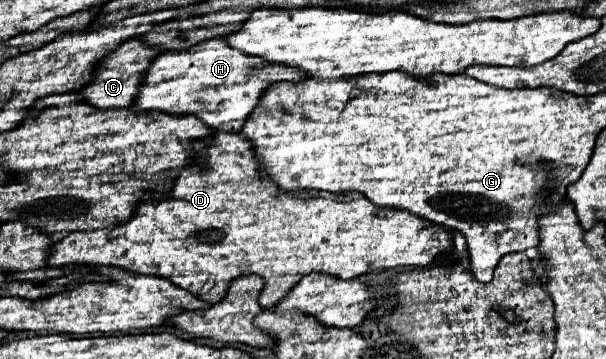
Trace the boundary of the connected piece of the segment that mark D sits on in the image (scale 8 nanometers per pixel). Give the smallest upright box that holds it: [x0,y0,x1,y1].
[46,133,452,307]

